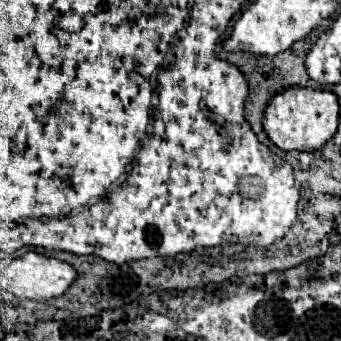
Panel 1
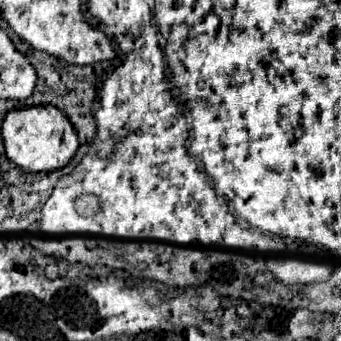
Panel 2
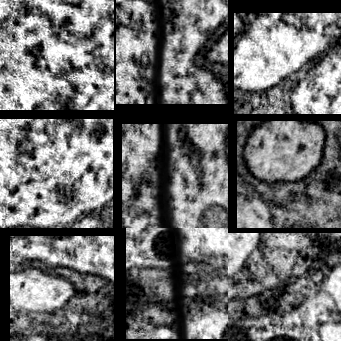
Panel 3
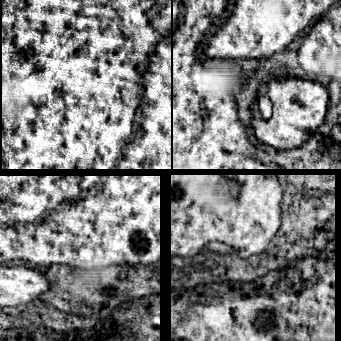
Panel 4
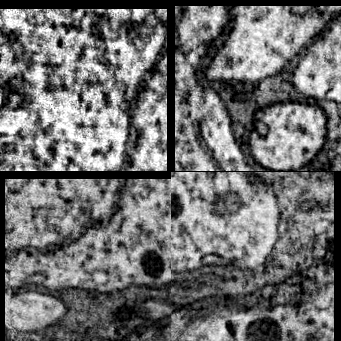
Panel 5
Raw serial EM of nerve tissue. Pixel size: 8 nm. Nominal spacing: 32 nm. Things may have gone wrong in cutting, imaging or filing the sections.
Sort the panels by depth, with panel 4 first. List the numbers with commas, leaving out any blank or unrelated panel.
4, 5, 3, 1, 2

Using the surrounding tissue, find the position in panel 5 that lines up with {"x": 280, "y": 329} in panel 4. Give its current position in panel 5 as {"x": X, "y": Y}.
{"x": 280, "y": 340}

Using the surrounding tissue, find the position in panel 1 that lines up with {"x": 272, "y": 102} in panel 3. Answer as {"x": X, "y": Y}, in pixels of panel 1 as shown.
{"x": 283, "y": 67}

